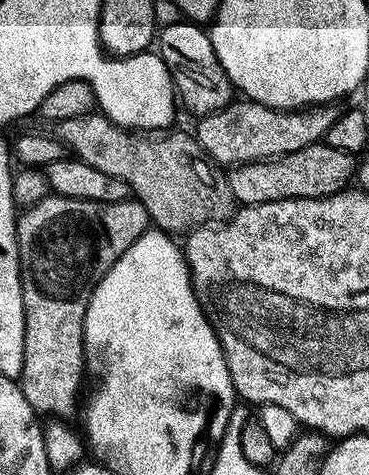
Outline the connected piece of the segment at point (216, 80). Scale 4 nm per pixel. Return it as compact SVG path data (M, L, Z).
M181 18L172 25L164 25L156 36L156 51L165 62L174 83L177 99L194 115L201 118L227 108L232 102L232 85L228 74L216 58L210 33L203 25Z

